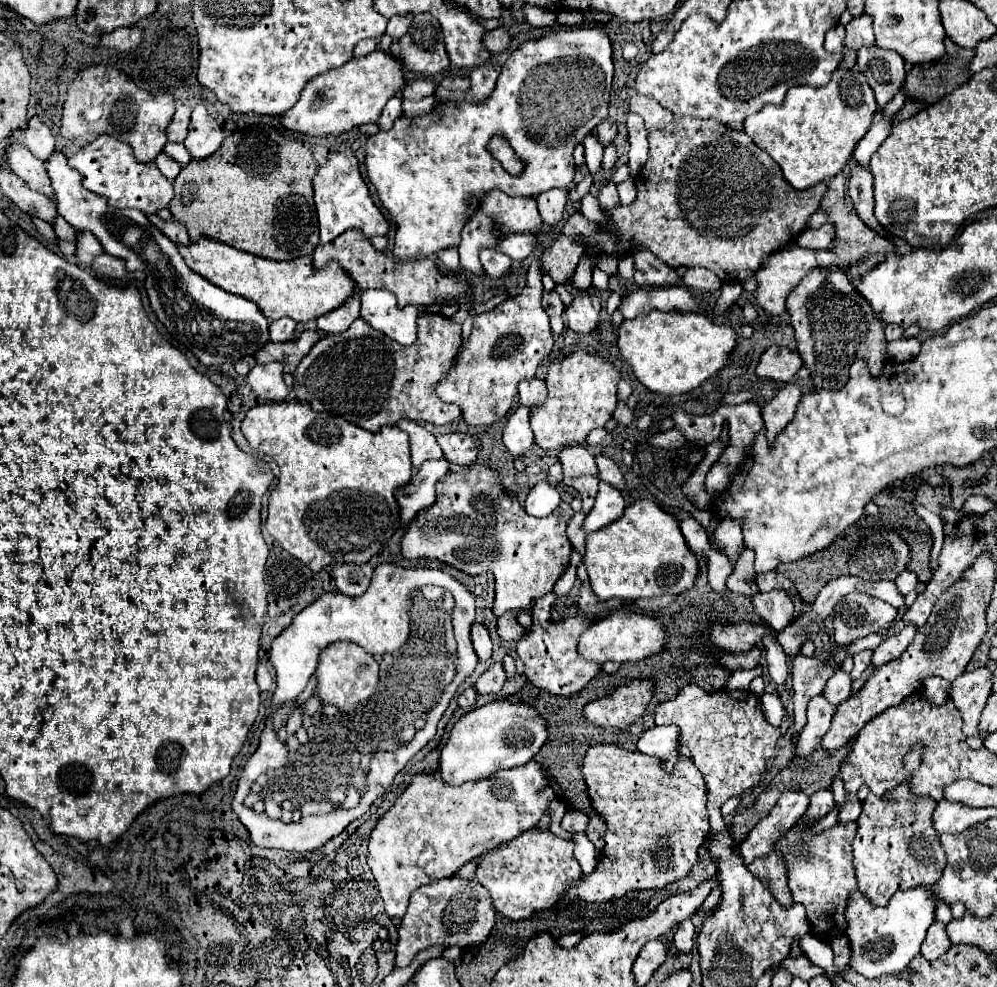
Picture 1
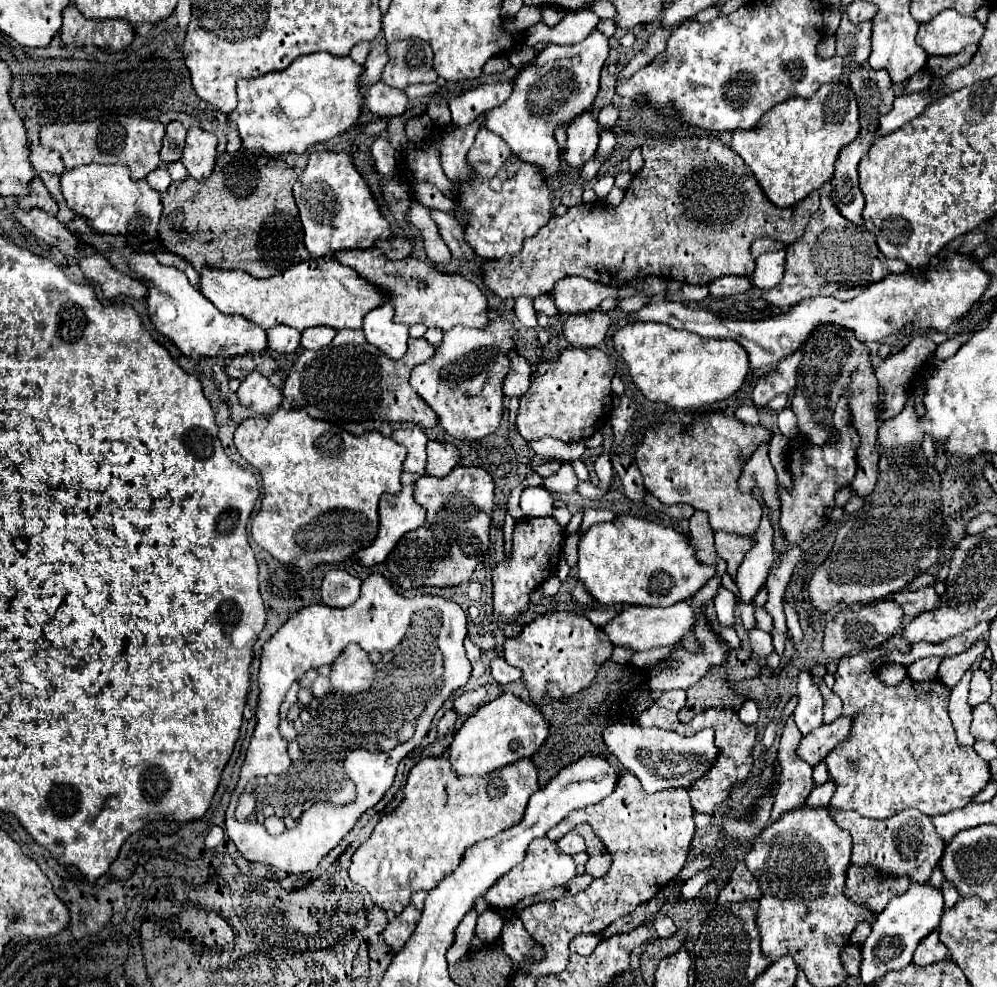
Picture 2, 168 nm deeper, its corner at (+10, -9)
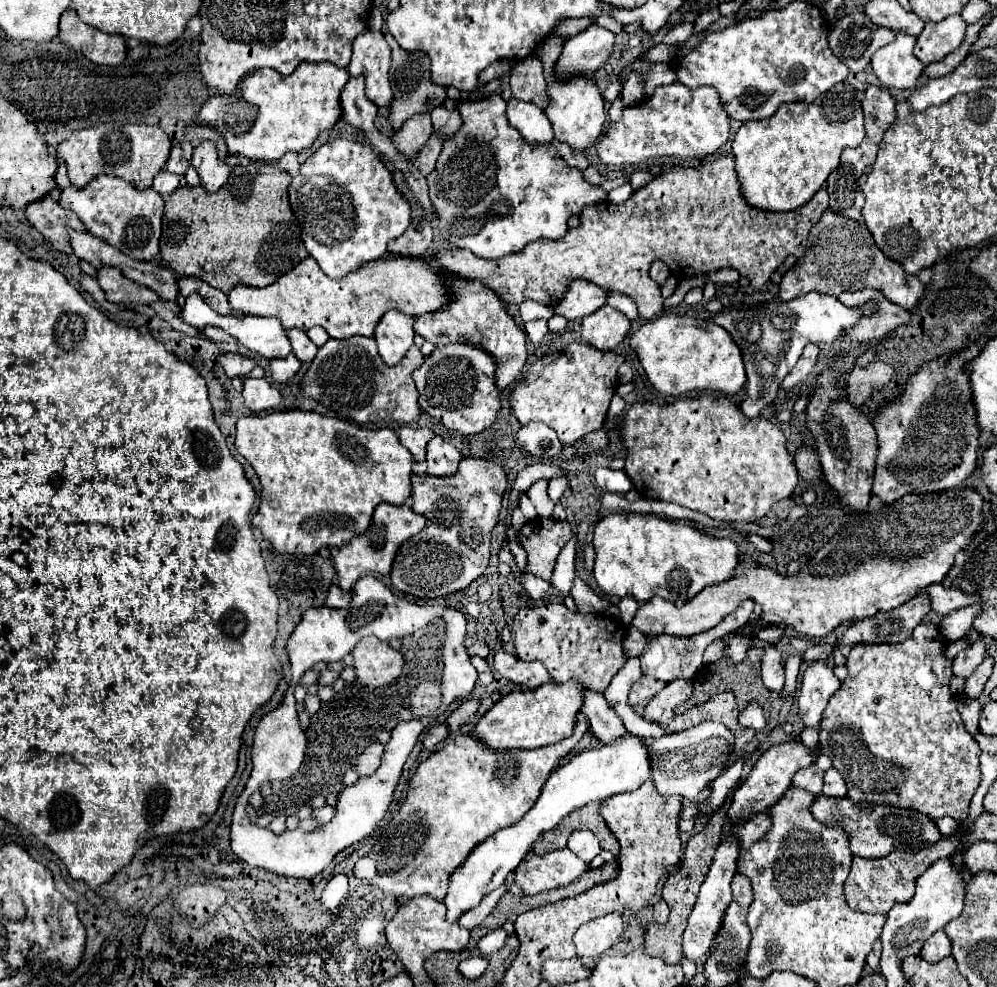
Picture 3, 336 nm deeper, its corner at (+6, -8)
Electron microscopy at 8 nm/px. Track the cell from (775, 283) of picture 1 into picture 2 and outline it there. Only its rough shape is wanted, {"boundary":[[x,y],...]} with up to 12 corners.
{"boundary":[[823,196],[761,298],[803,298],[907,272]]}

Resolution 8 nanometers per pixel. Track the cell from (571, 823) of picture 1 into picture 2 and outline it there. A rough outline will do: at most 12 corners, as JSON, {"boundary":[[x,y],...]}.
{"boundary":[[569,832],[557,846],[565,854],[585,850],[585,842],[579,834]]}

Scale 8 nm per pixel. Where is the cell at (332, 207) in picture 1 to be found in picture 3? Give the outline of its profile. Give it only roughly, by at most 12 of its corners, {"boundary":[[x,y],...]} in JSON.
{"boundary":[[321,145],[289,185],[331,279],[387,253],[411,203],[367,145]]}

